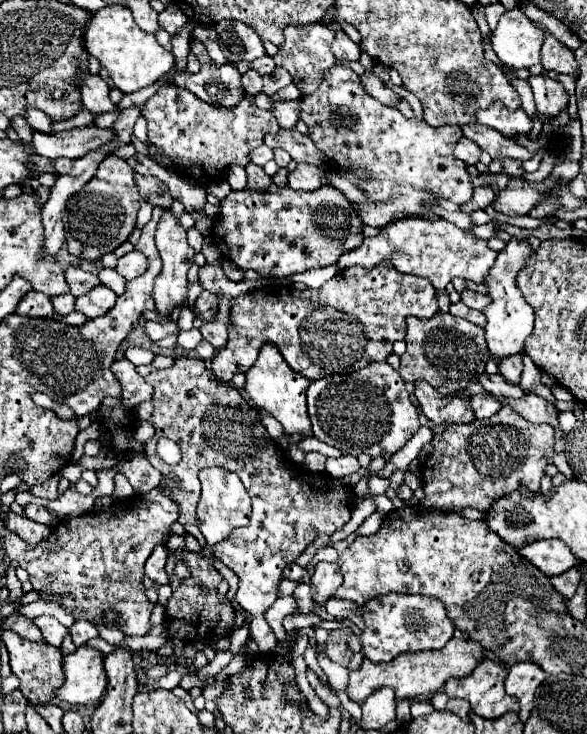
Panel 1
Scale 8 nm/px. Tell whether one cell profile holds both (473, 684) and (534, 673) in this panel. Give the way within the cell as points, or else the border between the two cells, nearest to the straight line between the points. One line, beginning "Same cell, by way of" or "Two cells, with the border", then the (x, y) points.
Two cells, with the border (508, 667), (508, 676), (504, 683), (505, 690), (507, 691), (507, 694), (510, 694), (511, 696), (517, 698), (520, 706), (520, 710), (518, 713)

